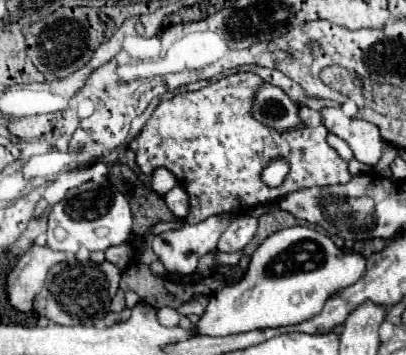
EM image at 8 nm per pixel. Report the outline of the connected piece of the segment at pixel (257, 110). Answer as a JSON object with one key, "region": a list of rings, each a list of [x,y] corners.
{"region":[[[263,83],[255,91],[251,115],[261,125],[271,127],[277,133],[285,133],[285,131],[305,127],[301,117],[299,117],[297,103],[293,103],[279,87],[269,85],[269,83]]]}

